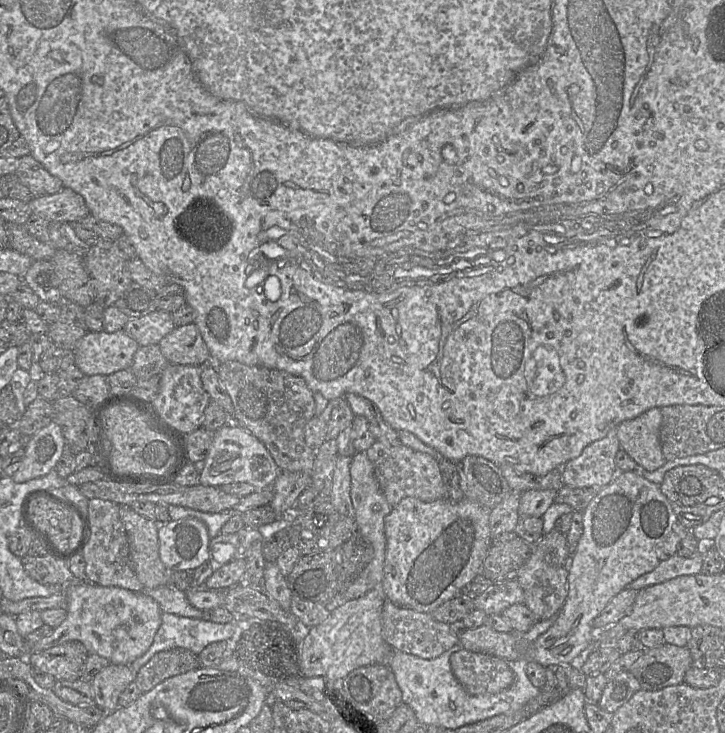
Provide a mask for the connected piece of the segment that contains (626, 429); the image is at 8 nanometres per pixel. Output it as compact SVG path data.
M654 407L617 426L620 448L639 466L655 471L666 462L660 442L661 408Z

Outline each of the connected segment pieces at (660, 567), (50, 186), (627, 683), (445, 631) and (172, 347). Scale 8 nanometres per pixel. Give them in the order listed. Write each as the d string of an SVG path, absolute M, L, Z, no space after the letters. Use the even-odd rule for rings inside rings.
M697 551L691 557L681 557L675 554L667 560L660 561L651 572L640 576L626 588L639 591L679 576L702 573L702 564L703 554L701 552Z
M31 154L19 158L19 165L14 174L35 197L54 194L64 188L63 182L51 174Z
M629 671L618 673L605 685L597 705L604 711L614 713L640 689L639 682Z
M385 600L382 613L382 637L394 650L399 650L423 659L434 659L456 645L459 638L451 633L449 624L438 622L430 613L398 606Z
M196 324L177 326L158 346L169 363L201 366L212 361Z

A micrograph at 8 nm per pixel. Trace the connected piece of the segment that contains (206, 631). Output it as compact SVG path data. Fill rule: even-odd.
M162 612L161 625L155 634L153 643L145 654L134 660L129 666L133 673L146 664L156 653L174 647L181 647L199 655L205 647L213 642L226 641L235 632L235 619L229 623L215 623L204 619L181 617L171 613Z

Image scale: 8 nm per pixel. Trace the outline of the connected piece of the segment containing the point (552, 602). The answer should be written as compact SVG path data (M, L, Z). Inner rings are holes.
M534 547L532 548L528 560L518 571L516 580L524 593L524 605L535 615L537 621L546 620L561 610L567 597L567 579L568 569L565 566L553 566L547 564L543 558L537 555Z

